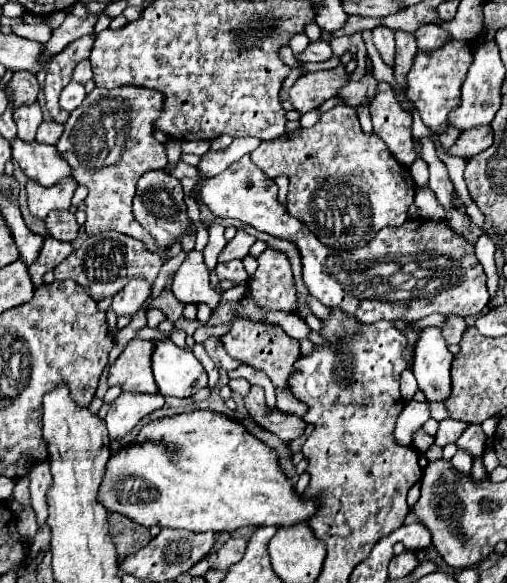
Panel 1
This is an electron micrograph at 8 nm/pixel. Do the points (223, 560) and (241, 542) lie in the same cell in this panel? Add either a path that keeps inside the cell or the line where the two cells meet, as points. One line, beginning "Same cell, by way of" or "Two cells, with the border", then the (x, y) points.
Same cell, by way of (231, 550)

